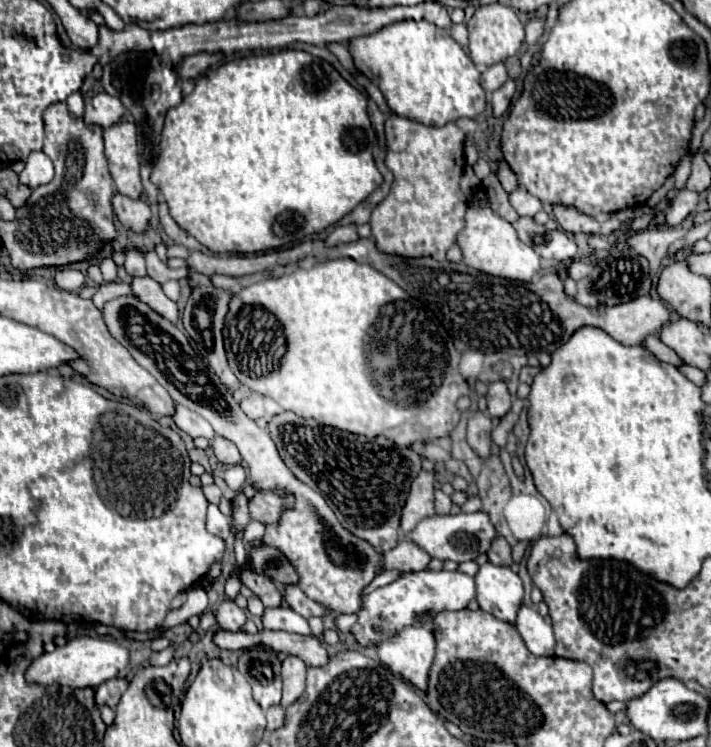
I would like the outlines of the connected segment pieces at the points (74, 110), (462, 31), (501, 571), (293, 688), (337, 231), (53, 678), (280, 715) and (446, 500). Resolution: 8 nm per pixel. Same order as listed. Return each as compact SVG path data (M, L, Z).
M73 92L67 98L67 106L69 106L69 112L73 116L83 116L83 94L81 92Z
M451 24L449 32L451 32L451 36L453 36L463 48L467 48L467 28L465 28L465 24Z
M487 562L479 568L475 584L479 606L503 622L515 624L517 612L523 604L521 578L511 568Z
M297 656L285 658L283 668L281 668L281 676L283 676L281 706L287 708L295 700L299 700L299 696L305 692L305 662L299 660Z
M349 224L349 226L337 226L329 232L329 236L325 238L325 246L337 246L337 244L343 244L343 242L353 242L357 240L357 230L355 230L355 224Z
M77 636L69 640L65 646L43 654L33 660L27 670L27 680L37 684L65 684L71 688L97 688L99 684L115 678L129 664L129 650L115 640L101 640L93 636Z
M271 706L267 710L267 730L277 730L283 726L283 718L285 718L285 710L281 706Z
M441 490L435 492L435 510L437 510L437 514L441 514L441 516L445 516L445 514L451 512L451 498L449 498L447 494L443 494Z

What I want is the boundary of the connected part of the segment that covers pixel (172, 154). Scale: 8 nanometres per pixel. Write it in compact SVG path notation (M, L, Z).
M281 50L277 54L251 54L251 56L225 62L217 70L205 72L195 82L193 92L185 96L177 108L171 108L167 112L163 134L161 134L161 156L151 172L151 182L159 186L175 222L185 232L195 236L211 252L255 254L263 250L293 246L309 234L323 232L327 226L339 222L345 214L349 214L377 186L381 186L383 176L379 174L373 162L373 156L371 156L373 146L375 146L375 132L367 116L367 98L359 90L355 90L329 62L317 56L311 56L303 50Z

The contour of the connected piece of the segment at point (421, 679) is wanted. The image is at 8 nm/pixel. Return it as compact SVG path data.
M407 626L393 638L385 638L381 644L377 644L377 656L393 674L399 674L415 688L427 692L427 676L435 658L435 638L425 626Z

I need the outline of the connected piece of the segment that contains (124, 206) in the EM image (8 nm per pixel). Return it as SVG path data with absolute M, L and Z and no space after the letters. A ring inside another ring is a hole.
M119 192L113 194L113 212L119 218L119 222L133 232L143 232L151 218L149 204L145 204L139 198L131 200L129 196L123 196Z

